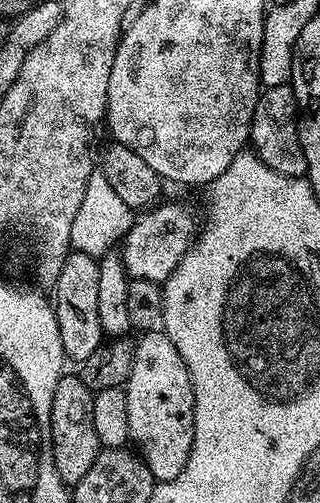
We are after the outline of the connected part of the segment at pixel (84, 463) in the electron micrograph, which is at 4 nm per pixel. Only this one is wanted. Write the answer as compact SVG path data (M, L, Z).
M62 375L55 386L51 402L51 438L53 439L53 457L57 473L67 486L75 486L91 470L91 462L102 450L99 434L95 434L95 414L93 398L95 393L82 382L80 375Z

